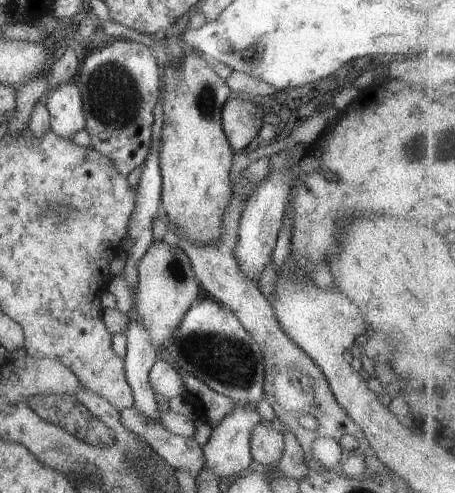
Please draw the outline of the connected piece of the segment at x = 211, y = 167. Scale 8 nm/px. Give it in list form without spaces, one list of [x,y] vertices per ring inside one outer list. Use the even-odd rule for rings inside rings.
[[[186,48],[185,54],[181,58],[182,62],[178,63],[177,67],[169,62],[167,68],[165,68],[163,72],[163,126],[160,134],[160,149],[158,152],[160,175],[162,178],[160,190],[160,210],[163,211],[163,219],[166,221],[167,225],[173,225],[178,228],[180,232],[180,239],[185,238],[187,241],[191,241],[197,245],[217,245],[218,243],[220,244],[220,236],[222,233],[222,216],[224,210],[230,203],[230,198],[232,197],[232,188],[229,184],[229,168],[231,166],[231,157],[234,152],[229,146],[225,133],[223,132],[220,115],[221,107],[227,100],[227,97],[231,96],[231,92],[229,88],[227,88],[225,81],[213,72],[213,69],[211,68],[212,62],[204,57],[200,52],[197,52],[197,50],[192,50],[193,48]]]

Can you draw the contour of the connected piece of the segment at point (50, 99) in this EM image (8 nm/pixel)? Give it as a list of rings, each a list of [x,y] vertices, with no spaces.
[[[75,81],[61,83],[52,88],[44,102],[49,115],[50,129],[61,138],[71,139],[73,134],[84,128],[84,114],[82,113],[82,102],[78,85]]]

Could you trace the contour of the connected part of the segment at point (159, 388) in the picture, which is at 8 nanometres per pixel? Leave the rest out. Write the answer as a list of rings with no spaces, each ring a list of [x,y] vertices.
[[[161,358],[156,359],[147,373],[147,380],[151,390],[161,396],[184,398],[182,372],[172,367]]]

